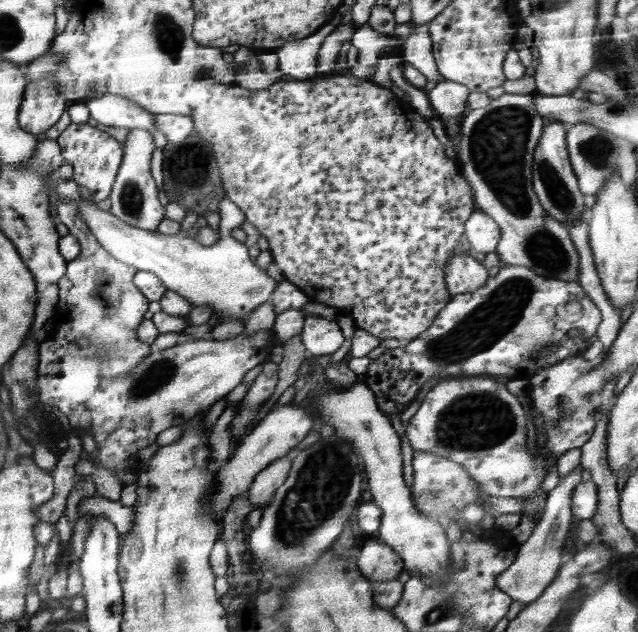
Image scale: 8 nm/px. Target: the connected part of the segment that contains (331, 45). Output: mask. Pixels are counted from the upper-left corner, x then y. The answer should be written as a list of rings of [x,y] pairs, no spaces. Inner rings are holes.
[[[352,21],[345,24],[339,23],[336,29],[325,38],[317,57],[317,76],[329,76],[333,73],[332,68],[335,66],[342,44],[356,31],[353,23]]]

